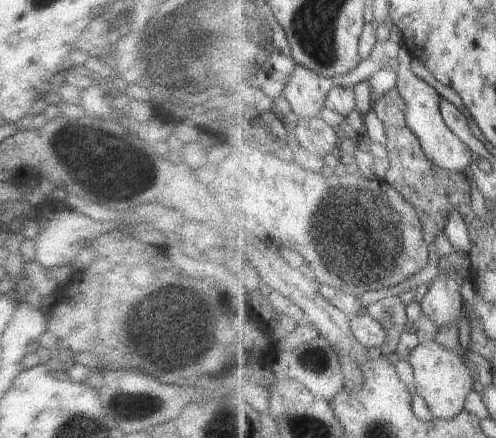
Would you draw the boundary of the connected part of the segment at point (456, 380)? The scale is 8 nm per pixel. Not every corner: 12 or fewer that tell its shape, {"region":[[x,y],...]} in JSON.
{"region":[[436,339],[408,355],[434,418],[464,410],[478,387],[465,356]]}

